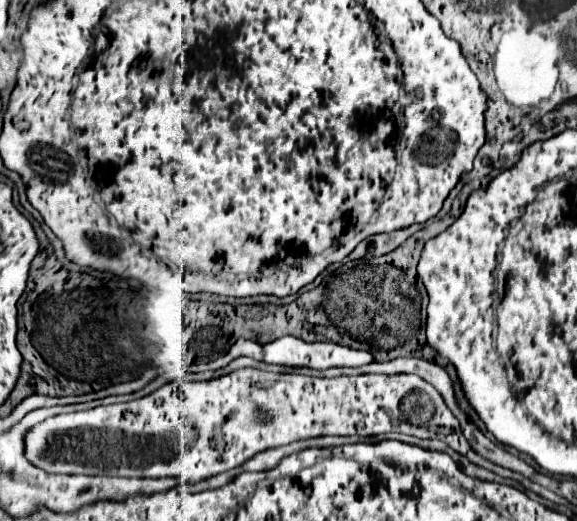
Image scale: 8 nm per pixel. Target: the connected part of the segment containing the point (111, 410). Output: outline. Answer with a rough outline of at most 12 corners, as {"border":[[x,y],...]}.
{"border":[[241,368],[39,422],[49,474],[193,484],[317,436],[475,454],[415,374]]}

